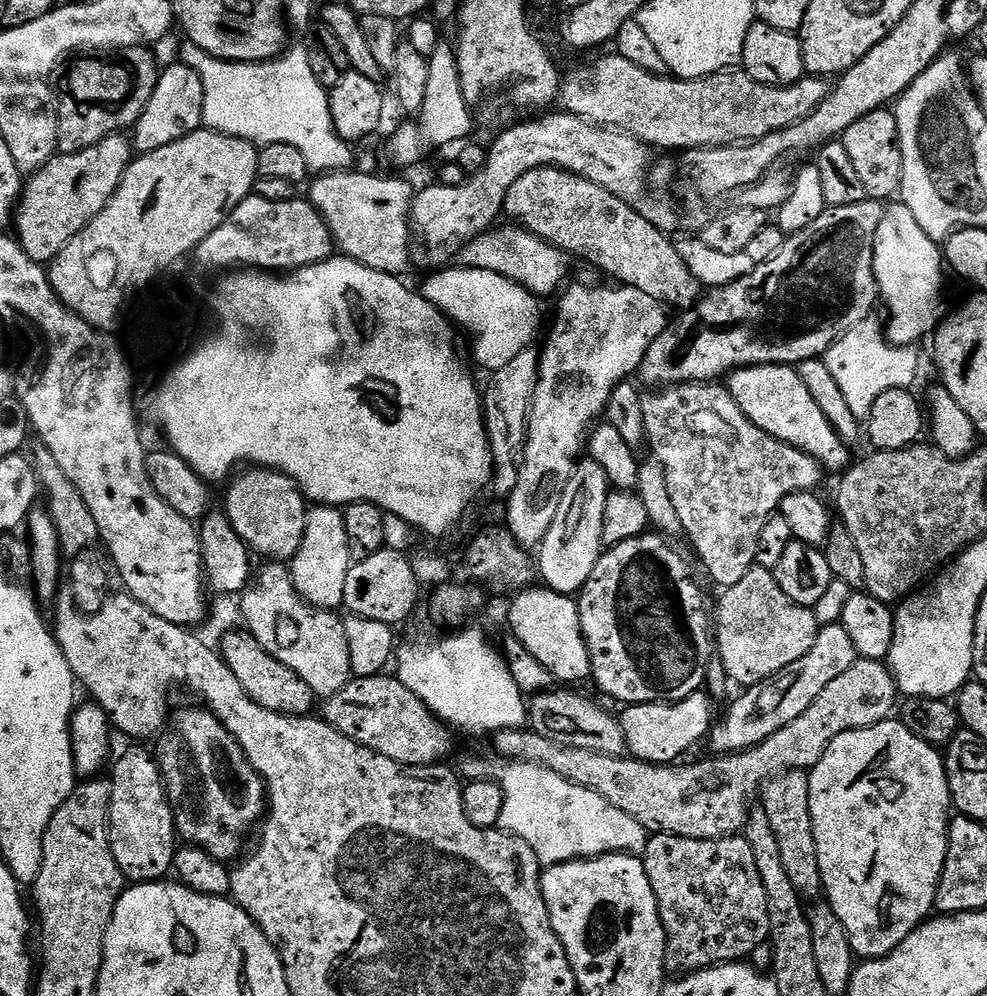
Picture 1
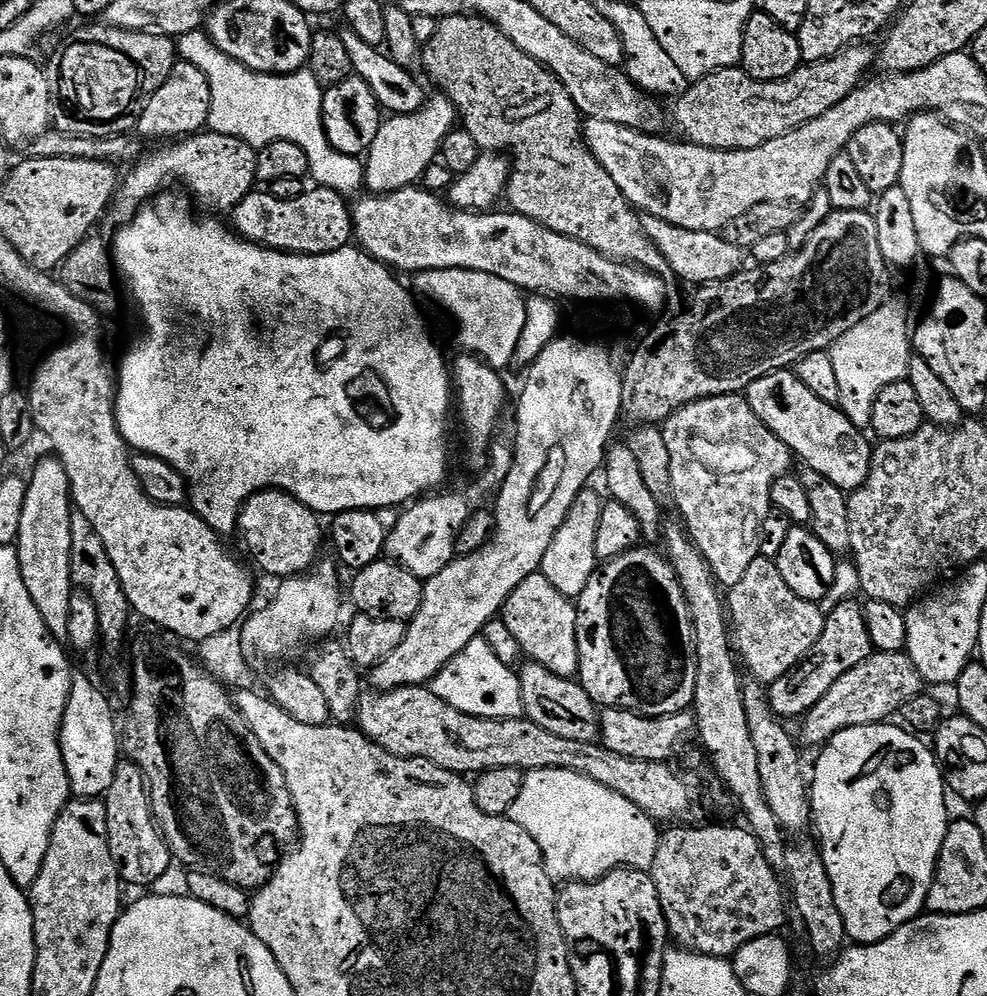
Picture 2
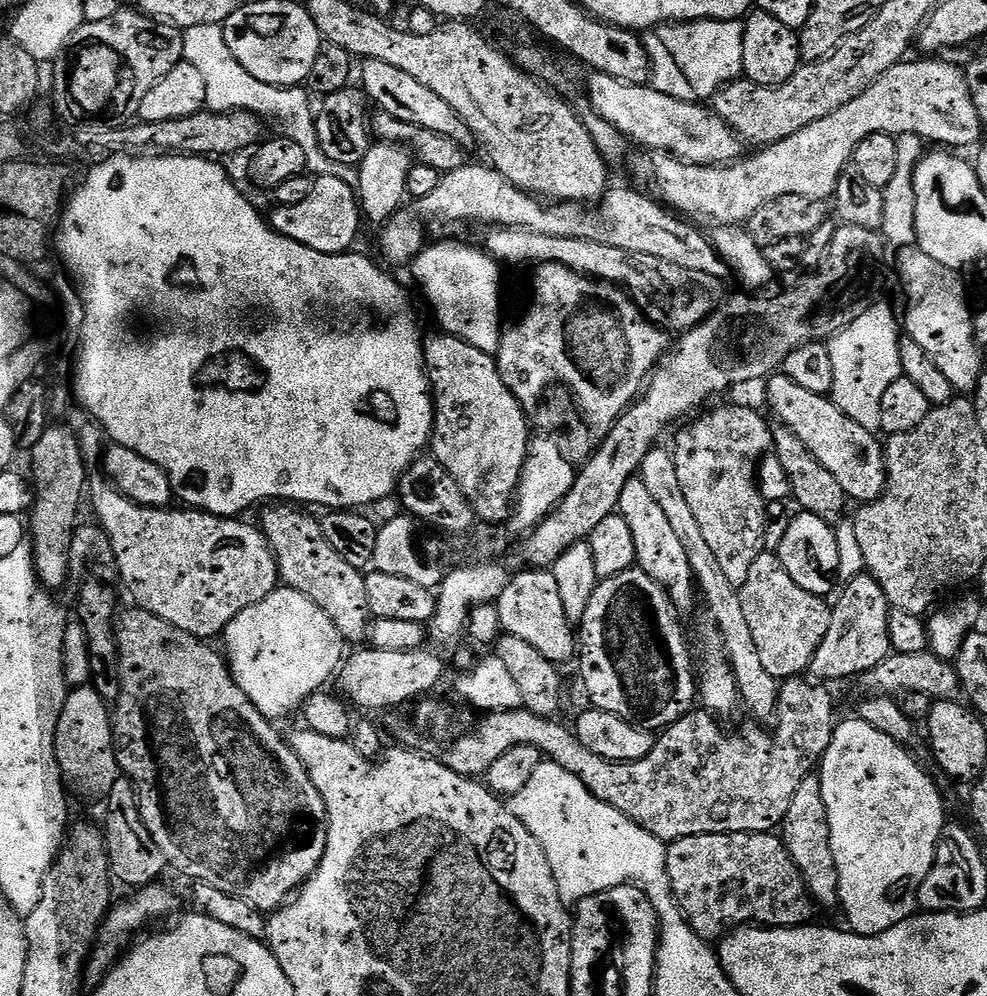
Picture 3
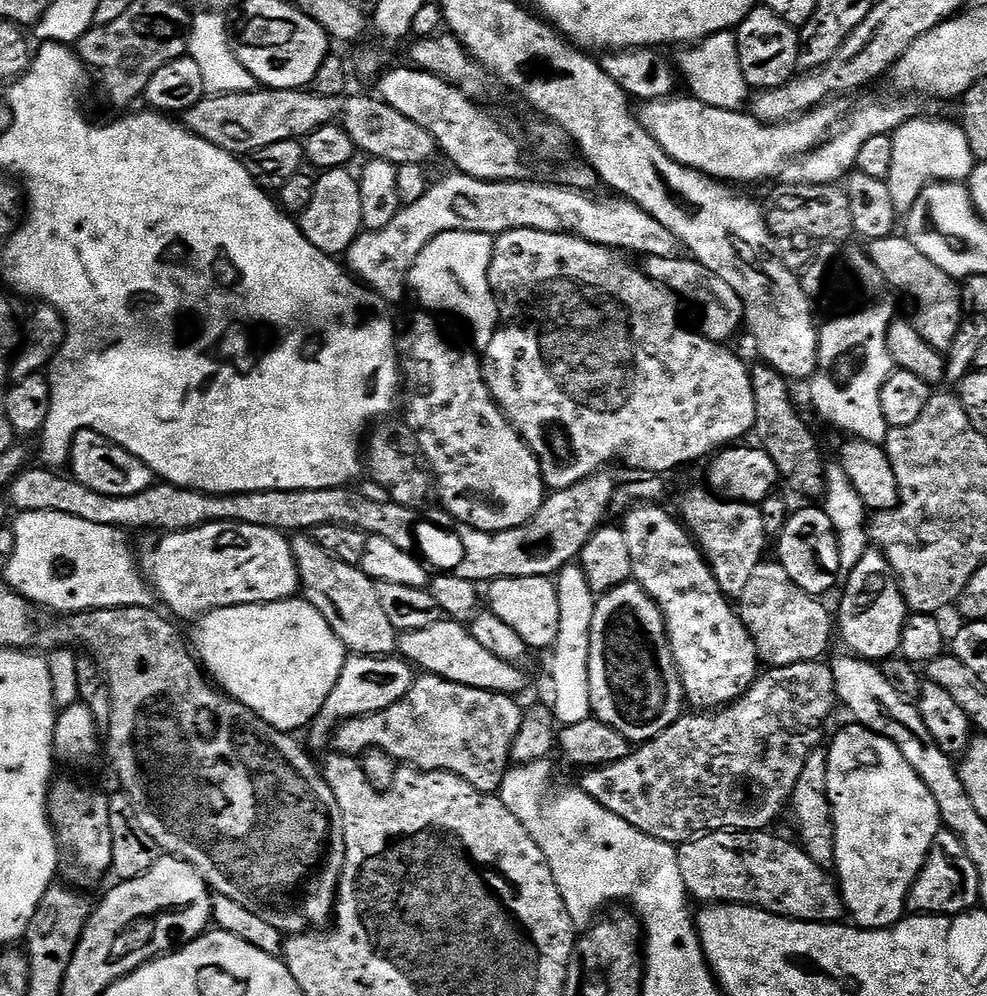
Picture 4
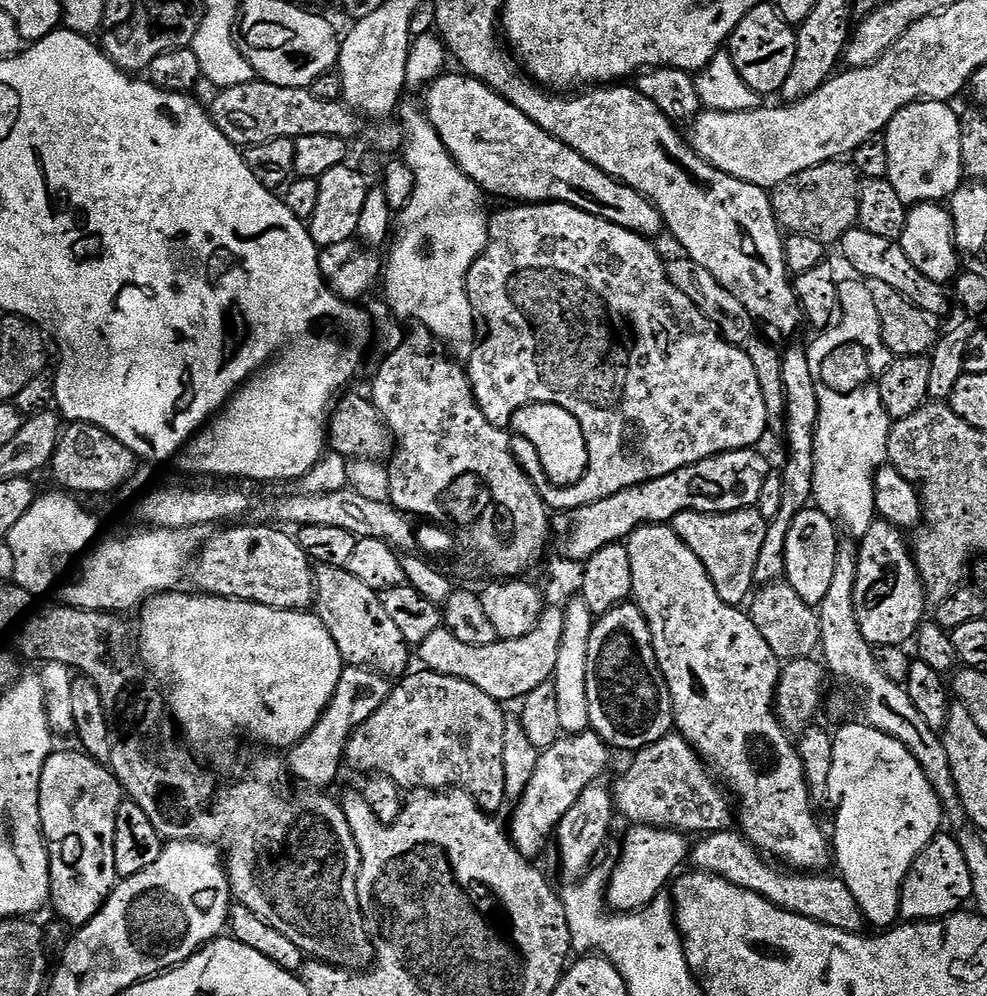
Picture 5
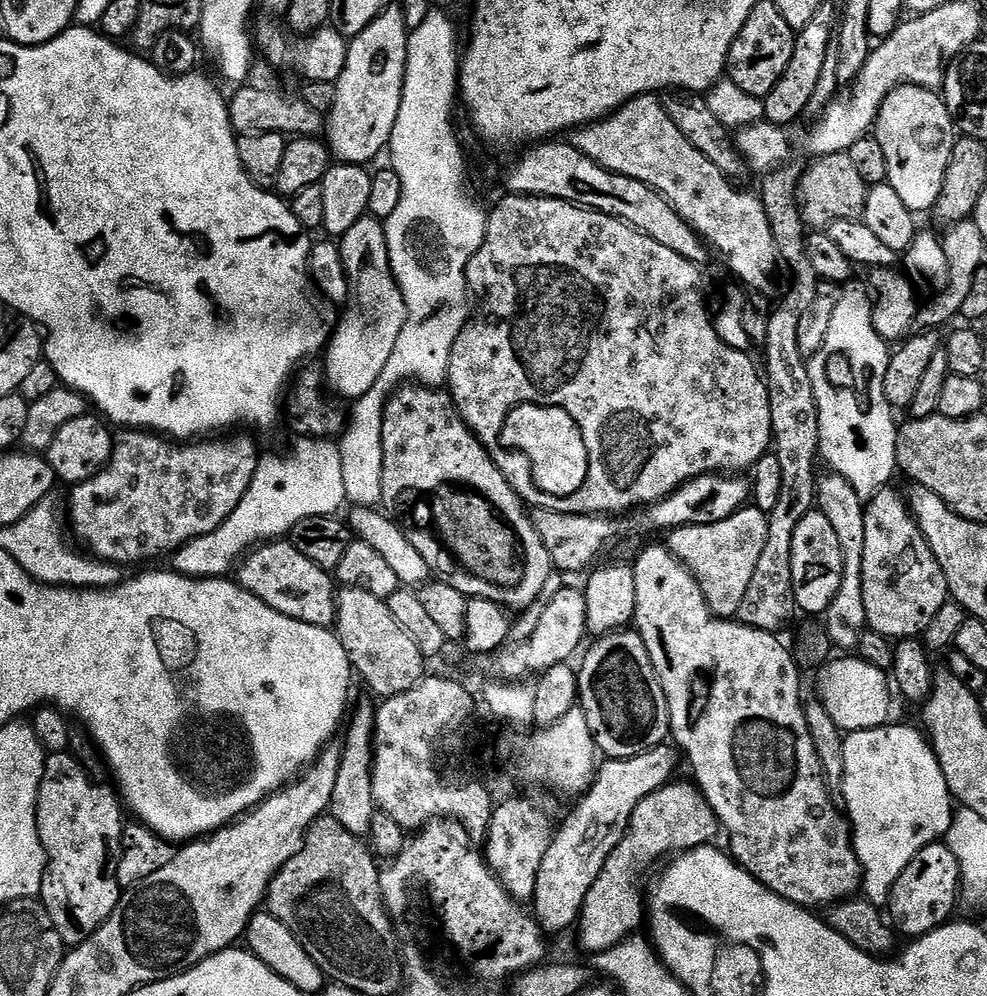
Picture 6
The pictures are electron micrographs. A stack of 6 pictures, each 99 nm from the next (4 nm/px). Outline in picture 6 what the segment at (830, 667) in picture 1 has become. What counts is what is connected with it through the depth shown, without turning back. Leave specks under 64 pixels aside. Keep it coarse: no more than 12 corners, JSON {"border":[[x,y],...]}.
{"border":[[903,495],[867,501],[871,631],[916,638],[949,603]]}

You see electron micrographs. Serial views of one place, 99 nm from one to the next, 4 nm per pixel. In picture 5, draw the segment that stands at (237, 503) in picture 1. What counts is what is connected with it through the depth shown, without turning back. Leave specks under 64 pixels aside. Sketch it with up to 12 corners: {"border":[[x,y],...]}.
{"border":[[315,569],[314,612],[345,665],[400,678],[410,645],[380,593]]}

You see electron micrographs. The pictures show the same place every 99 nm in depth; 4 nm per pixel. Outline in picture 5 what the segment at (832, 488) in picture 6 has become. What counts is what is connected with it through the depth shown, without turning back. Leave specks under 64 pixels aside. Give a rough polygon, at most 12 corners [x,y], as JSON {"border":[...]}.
{"border":[[855,543],[818,605],[819,655],[863,719],[922,766],[947,823],[965,823],[943,739],[878,670],[854,614]]}

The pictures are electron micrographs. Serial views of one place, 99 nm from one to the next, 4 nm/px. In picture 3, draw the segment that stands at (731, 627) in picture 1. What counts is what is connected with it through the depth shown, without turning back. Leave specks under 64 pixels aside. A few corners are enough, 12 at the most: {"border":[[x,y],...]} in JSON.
{"border":[[779,555],[754,558],[738,591],[766,674],[807,673],[829,601]]}

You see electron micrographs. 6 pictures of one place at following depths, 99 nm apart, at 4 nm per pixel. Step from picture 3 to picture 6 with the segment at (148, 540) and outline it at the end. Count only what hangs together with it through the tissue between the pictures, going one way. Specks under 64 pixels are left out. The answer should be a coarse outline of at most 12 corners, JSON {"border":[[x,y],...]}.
{"border":[[287,539],[261,544],[238,583],[310,626],[336,623],[337,585]]}

